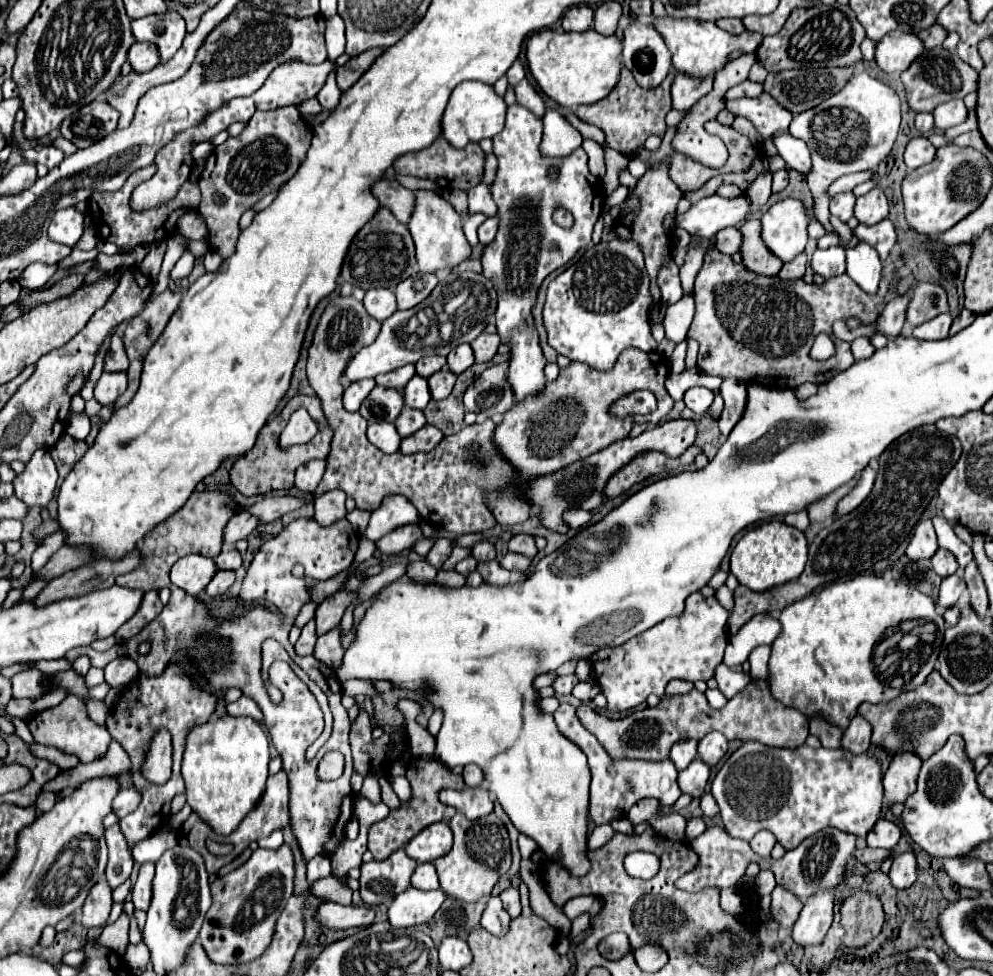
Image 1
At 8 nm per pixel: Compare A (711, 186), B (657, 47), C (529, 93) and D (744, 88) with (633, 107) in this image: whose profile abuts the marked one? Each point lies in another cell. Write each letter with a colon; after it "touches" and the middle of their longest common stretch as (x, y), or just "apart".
A: apart
B: touches (638, 83)
C: apart
D: apart

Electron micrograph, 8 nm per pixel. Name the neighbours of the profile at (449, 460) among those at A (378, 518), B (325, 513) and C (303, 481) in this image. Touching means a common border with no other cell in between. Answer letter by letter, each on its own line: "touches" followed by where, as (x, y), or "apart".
A: touches (402, 496)
B: touches (334, 489)
C: touches (322, 476)

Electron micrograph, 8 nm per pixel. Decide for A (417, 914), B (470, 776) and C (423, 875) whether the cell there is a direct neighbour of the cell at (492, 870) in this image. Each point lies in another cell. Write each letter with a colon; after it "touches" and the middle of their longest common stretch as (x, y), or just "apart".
A: touches (443, 892)
B: apart
C: touches (437, 874)

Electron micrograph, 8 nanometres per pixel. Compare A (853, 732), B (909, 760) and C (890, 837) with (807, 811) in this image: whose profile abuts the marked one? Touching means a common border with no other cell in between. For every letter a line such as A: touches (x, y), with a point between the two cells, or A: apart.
A: touches (853, 753)
B: touches (883, 790)
C: touches (870, 830)

